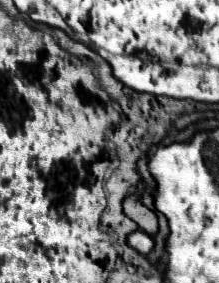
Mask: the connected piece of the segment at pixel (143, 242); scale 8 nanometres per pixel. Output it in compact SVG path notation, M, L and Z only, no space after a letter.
M135 231L135 233L131 233L129 235L129 245L133 247L133 249L137 249L139 253L143 253L143 255L147 255L147 253L151 253L153 251L153 247L155 247L155 241L153 241L153 237L149 235L149 233L145 233L145 231Z

